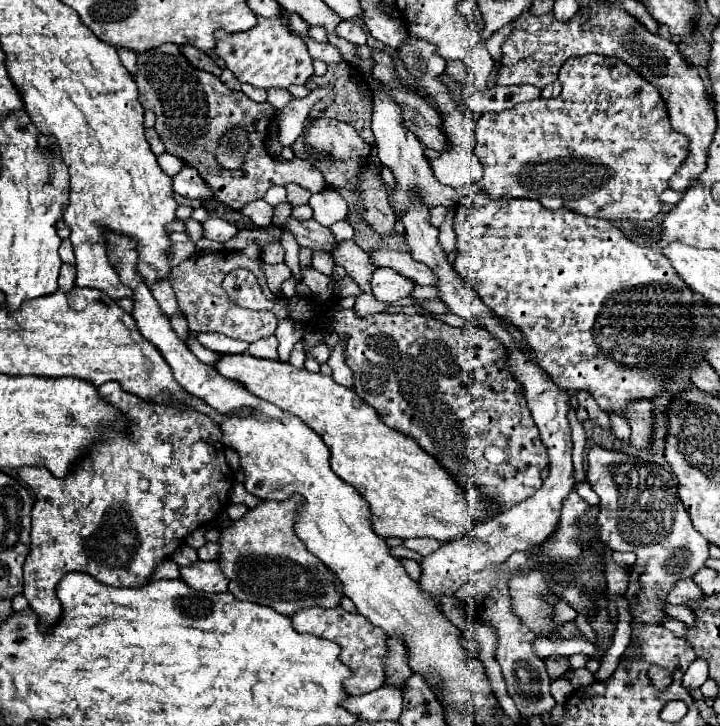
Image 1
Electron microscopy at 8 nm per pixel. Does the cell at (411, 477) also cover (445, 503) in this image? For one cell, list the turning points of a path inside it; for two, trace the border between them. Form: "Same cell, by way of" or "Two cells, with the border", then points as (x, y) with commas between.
Same cell, by way of (446, 491)

